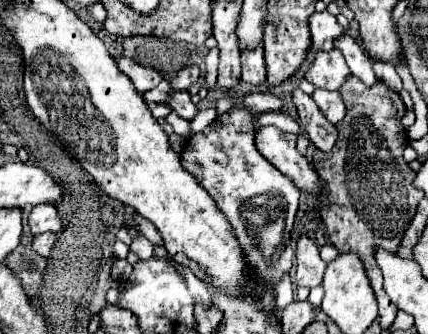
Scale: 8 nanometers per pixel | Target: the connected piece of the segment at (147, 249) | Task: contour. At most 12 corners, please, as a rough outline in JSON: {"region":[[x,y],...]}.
{"region":[[138,236],[129,246],[140,260],[154,255],[155,245]]}

